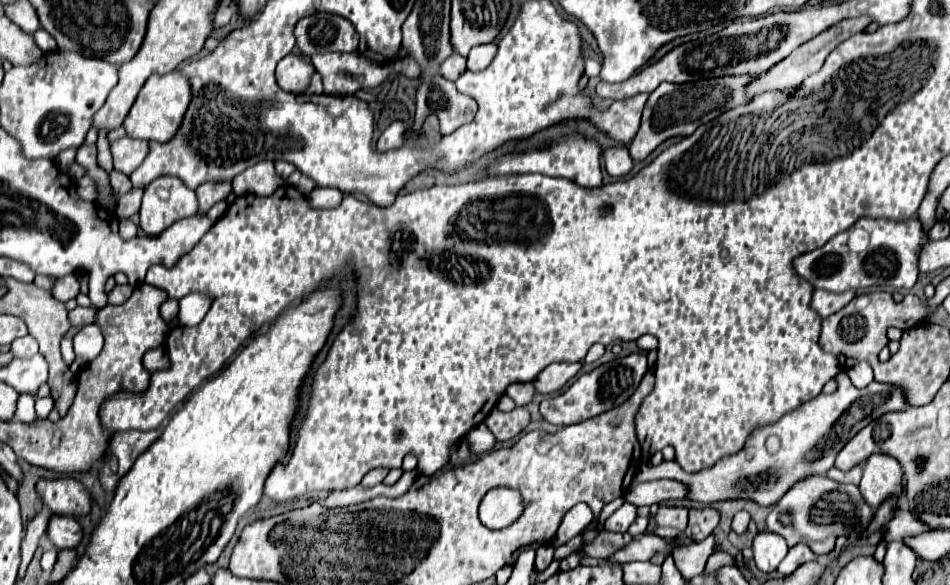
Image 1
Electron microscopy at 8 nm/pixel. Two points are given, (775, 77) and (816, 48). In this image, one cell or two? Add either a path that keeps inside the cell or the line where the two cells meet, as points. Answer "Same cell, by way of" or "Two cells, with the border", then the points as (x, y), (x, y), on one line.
Same cell, by way of (796, 63)

